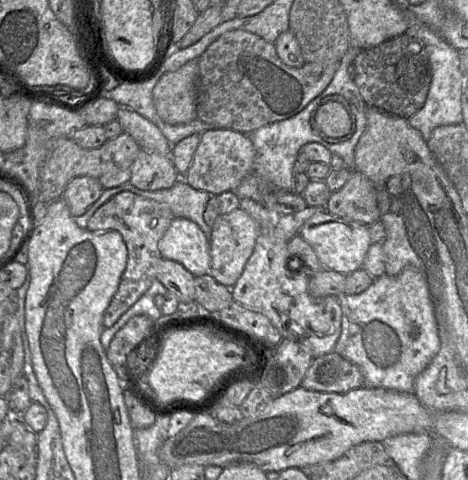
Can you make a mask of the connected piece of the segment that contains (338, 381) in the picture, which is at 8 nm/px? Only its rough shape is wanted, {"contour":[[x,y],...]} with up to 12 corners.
{"contour":[[335,351],[314,357],[301,387],[346,393],[362,372]]}

